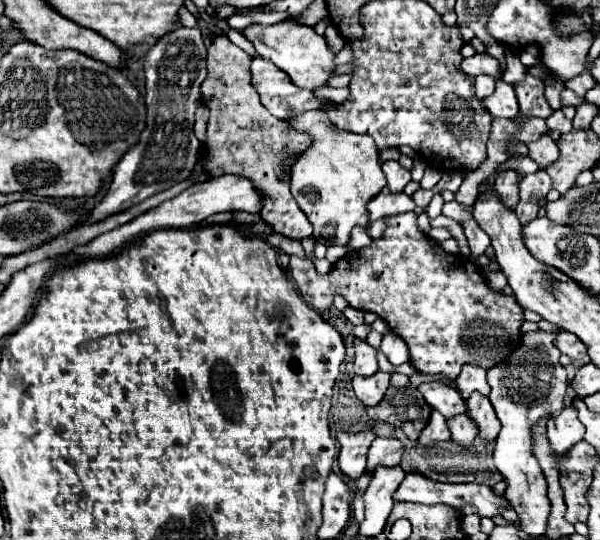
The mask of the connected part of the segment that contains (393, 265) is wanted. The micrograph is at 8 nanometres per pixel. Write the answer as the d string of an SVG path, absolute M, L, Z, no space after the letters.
M404 212L390 218L390 224L382 238L374 240L368 248L348 252L342 260L338 260L328 274L318 274L314 268L314 238L304 238L300 241L304 246L306 256L298 258L292 256L292 278L298 284L300 296L316 310L330 310L332 300L340 294L352 308L368 310L378 314L382 320L388 322L390 330L404 338L410 350L412 366L422 374L442 374L444 380L454 380L462 368L462 364L470 362L482 368L490 368L502 362L510 348L514 348L514 340L518 340L520 324L524 322L522 306L516 304L514 296L504 296L502 292L492 292L486 280L480 274L480 268L472 264L462 254L448 254L444 252L438 242L430 236L422 234L416 224L414 212Z

